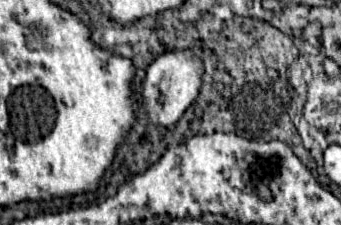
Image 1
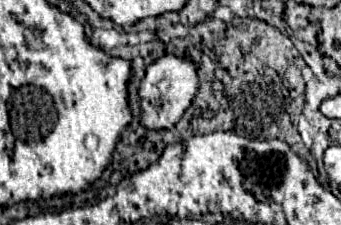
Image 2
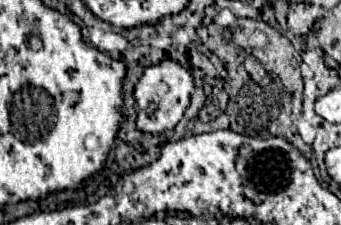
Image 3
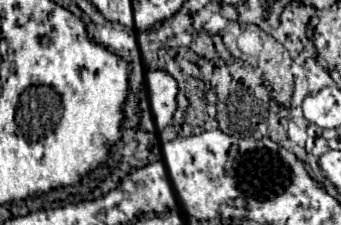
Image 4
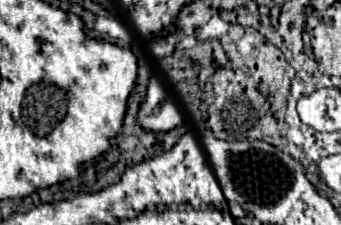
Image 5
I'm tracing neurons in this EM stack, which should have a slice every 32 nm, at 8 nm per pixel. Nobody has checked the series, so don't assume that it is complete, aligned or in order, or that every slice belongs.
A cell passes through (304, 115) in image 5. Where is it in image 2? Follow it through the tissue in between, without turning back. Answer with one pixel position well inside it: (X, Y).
(336, 108)

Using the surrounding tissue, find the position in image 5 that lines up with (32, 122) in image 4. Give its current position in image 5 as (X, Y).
(38, 117)

